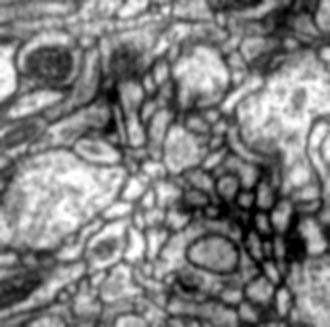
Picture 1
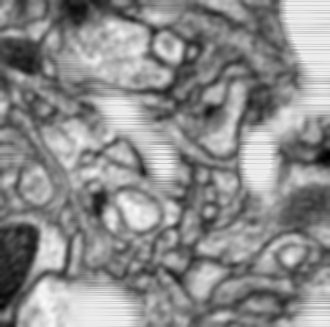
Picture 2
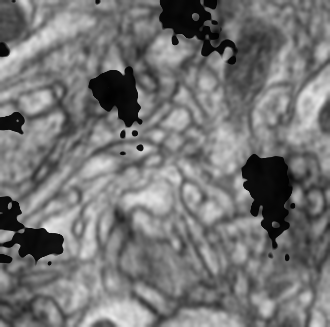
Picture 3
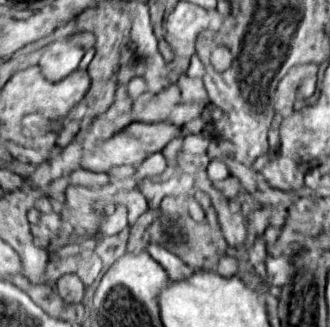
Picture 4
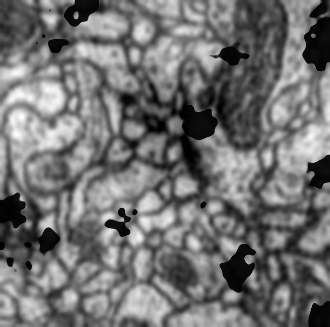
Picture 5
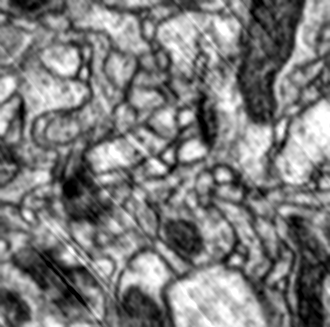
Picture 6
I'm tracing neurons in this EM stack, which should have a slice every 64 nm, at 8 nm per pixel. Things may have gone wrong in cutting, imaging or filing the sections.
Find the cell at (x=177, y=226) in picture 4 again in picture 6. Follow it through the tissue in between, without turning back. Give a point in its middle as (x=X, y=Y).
(x=201, y=235)

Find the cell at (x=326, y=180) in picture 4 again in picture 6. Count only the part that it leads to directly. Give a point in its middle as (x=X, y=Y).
(x=324, y=183)

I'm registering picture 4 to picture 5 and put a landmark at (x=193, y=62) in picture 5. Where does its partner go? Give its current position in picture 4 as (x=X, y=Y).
(x=206, y=30)

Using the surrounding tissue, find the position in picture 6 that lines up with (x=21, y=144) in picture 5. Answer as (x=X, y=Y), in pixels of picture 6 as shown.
(x=35, y=102)

